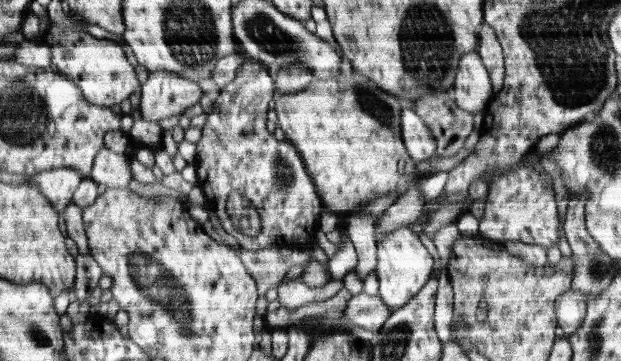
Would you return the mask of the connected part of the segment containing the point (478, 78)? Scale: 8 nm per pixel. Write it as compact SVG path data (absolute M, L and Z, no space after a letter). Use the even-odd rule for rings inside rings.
M479 53L460 57L459 73L451 94L460 109L472 114L483 112L493 99L491 74L487 66L482 65Z

